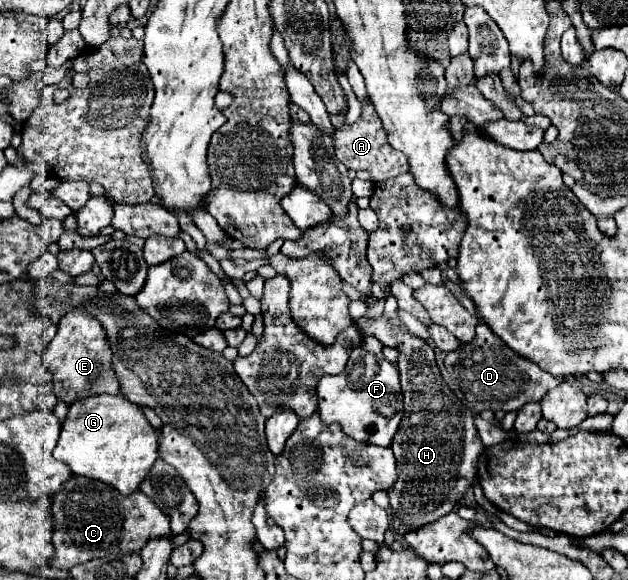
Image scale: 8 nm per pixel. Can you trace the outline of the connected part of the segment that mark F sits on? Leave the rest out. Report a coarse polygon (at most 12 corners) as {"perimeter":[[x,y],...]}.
{"perimeter":[[375,337],[349,375],[317,385],[319,415],[389,447],[401,423],[399,371]]}

